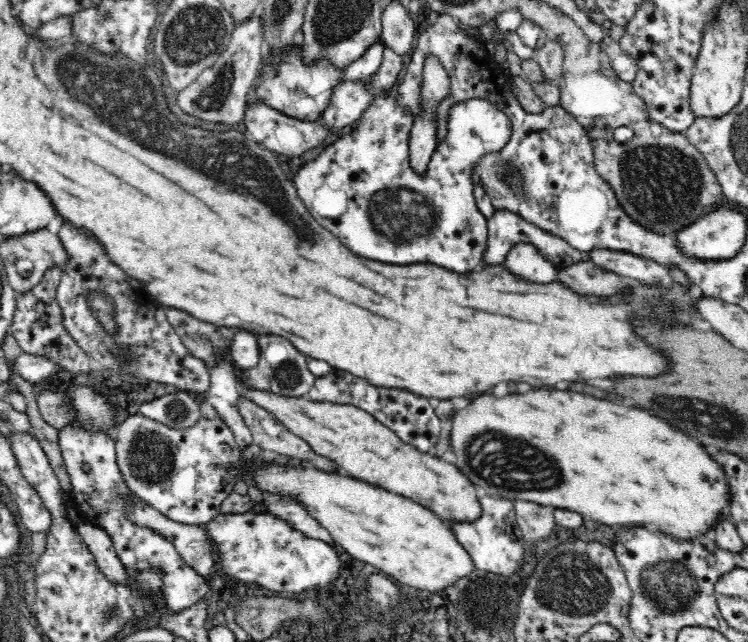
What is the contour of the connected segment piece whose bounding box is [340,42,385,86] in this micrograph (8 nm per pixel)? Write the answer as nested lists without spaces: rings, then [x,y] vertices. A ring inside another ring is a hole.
[[[380,42],[373,44],[360,60],[353,62],[351,66],[343,70],[340,84],[348,82],[361,82],[365,86],[372,84],[372,78],[380,72],[382,68],[383,52],[385,45]]]

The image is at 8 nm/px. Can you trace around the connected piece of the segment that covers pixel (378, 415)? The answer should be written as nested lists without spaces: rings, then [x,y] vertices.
[[[331,367],[330,372],[319,379],[315,379],[312,388],[305,399],[316,403],[334,403],[336,405],[352,405],[376,418],[381,425],[394,431],[400,440],[412,444],[418,450],[427,452],[434,449],[442,432],[440,418],[432,410],[428,399],[416,396],[410,391],[388,388],[370,384],[366,379],[354,376],[351,372],[336,370]]]

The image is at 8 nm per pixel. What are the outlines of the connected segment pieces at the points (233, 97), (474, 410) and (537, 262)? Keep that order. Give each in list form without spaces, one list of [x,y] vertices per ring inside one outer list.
[[[260,17],[250,18],[245,23],[233,27],[229,43],[224,46],[215,64],[204,70],[194,82],[176,96],[176,105],[194,118],[214,123],[214,125],[238,125],[244,121],[248,92],[261,70],[264,68],[262,57],[262,23]]]
[[[538,388],[530,390],[528,394],[512,394],[496,400],[492,394],[484,394],[474,398],[472,406],[468,406],[464,412],[456,412],[452,418],[454,428],[449,432],[452,450],[456,454],[455,465],[480,489],[482,493],[493,497],[507,498],[512,501],[528,501],[539,505],[566,509],[572,512],[586,515],[600,524],[620,530],[634,527],[658,527],[660,533],[672,538],[674,541],[696,541],[702,536],[713,537],[713,528],[729,514],[731,508],[730,485],[727,481],[723,466],[715,459],[714,453],[707,451],[703,444],[690,440],[684,432],[672,428],[664,420],[636,408],[620,406],[608,400],[598,400],[592,396],[584,396],[578,392],[560,392],[550,388]]]
[[[518,242],[506,255],[505,267],[521,278],[528,278],[540,284],[548,284],[556,280],[558,272],[555,262],[544,256],[535,244]]]

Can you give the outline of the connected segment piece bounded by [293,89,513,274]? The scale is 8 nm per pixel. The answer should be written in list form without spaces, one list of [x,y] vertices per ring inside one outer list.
[[[390,89],[375,93],[375,98],[366,111],[362,112],[361,118],[353,128],[341,136],[337,136],[332,141],[328,142],[328,146],[312,161],[304,165],[297,174],[295,174],[293,185],[296,187],[298,197],[303,201],[303,204],[310,211],[310,214],[318,220],[320,226],[328,228],[336,238],[340,238],[340,242],[344,246],[348,246],[354,254],[370,258],[370,260],[378,260],[378,262],[388,262],[388,264],[418,264],[418,262],[432,262],[436,266],[460,272],[460,274],[478,270],[482,266],[483,256],[488,248],[488,225],[487,218],[480,212],[477,206],[475,196],[473,194],[473,168],[478,166],[486,156],[490,154],[498,154],[507,146],[512,138],[513,127],[511,121],[506,116],[505,112],[500,111],[496,105],[484,99],[471,99],[464,103],[459,103],[449,110],[448,114],[448,134],[444,138],[442,145],[439,145],[432,155],[426,177],[414,173],[410,164],[409,155],[409,139],[412,134],[412,126],[416,116],[407,108],[400,105],[398,101],[398,90],[393,92]]]

